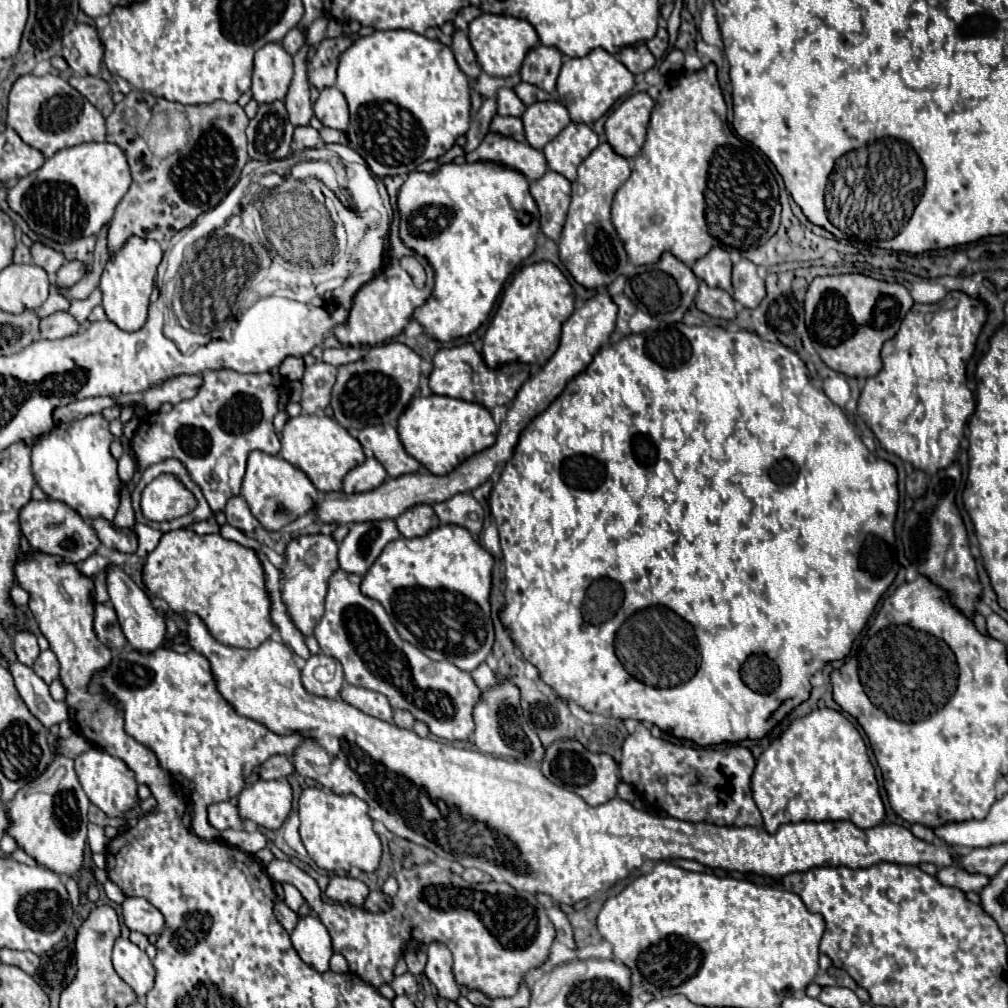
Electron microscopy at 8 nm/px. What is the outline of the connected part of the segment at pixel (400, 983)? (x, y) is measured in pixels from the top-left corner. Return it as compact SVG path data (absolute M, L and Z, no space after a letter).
M410 972L394 978L392 988L394 988L394 992L396 992L398 996L414 996L414 994L418 994L418 990L420 990L420 988L418 988L418 982L416 982L416 976L410 974Z

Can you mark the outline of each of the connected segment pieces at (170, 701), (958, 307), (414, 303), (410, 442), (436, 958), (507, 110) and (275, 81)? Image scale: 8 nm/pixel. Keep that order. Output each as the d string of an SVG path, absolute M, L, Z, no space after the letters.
M158 648L156 652L116 652L112 662L96 672L90 680L94 688L104 690L110 694L110 700L116 702L116 706L124 712L124 730L132 738L136 738L140 744L152 748L152 752L158 758L158 764L174 774L184 776L186 780L194 782L194 792L196 792L196 802L194 802L194 818L192 818L192 830L196 836L202 840L218 840L220 832L208 824L206 818L206 808L208 804L222 802L222 800L232 800L238 796L246 784L246 778L270 756L274 754L284 754L290 756L294 748L302 742L300 734L290 734L290 736L278 736L270 732L266 726L238 716L234 708L222 700L222 696L216 690L214 676L210 672L208 660L194 652L176 652L172 648Z
M948 292L936 304L914 304L898 334L884 342L884 368L866 380L858 398L858 414L886 452L900 456L926 474L952 464L964 426L974 412L974 396L966 388L966 362L986 322L986 308L964 292Z
M398 256L374 280L364 284L354 298L354 306L352 306L348 322L342 326L336 326L336 338L340 340L340 344L342 346L360 346L360 344L376 346L376 344L382 344L382 342L398 336L406 328L406 324L412 320L412 312L418 306L422 306L432 294L432 286L434 286L432 268L430 268L430 264L426 264L426 266L428 266L428 270L426 270L424 288L414 286L410 274L400 266Z
M414 396L398 420L398 436L406 452L432 474L452 472L472 454L490 448L496 442L498 428L488 408L450 396Z
M432 942L428 946L426 976L436 986L438 996L452 1000L452 1002L456 1002L460 998L460 988L458 988L454 974L452 974L452 954L440 942Z
M512 88L498 90L498 114L500 116L522 116L526 110L524 102L516 96Z
M280 42L262 46L254 56L252 94L258 104L270 104L282 100L292 80L292 56L282 48Z

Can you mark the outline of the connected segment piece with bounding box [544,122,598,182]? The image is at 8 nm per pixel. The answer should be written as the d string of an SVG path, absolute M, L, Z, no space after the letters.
M570 122L552 142L544 146L544 154L550 170L576 180L576 168L598 146L596 132L586 124Z

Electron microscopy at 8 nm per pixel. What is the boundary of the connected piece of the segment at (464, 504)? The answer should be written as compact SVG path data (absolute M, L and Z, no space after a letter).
M470 492L456 494L442 504L434 504L434 512L440 518L440 524L456 524L472 534L480 534L484 524L484 508Z

